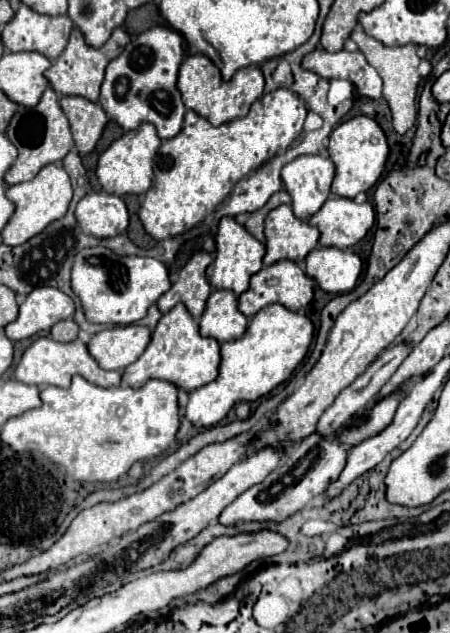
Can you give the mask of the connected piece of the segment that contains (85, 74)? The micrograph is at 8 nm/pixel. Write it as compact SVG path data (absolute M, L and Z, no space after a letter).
M73 28L71 32L71 38L69 38L69 44L67 48L63 50L63 54L57 58L57 62L51 64L51 68L45 72L51 88L57 92L57 94L69 94L69 96L83 96L91 102L97 102L99 98L99 88L101 88L101 82L103 82L103 72L105 72L105 66L117 58L117 54L125 48L125 44L129 42L129 34L125 32L125 28L115 28L111 38L101 46L101 48L93 48L85 42L83 38L83 32L79 28Z

